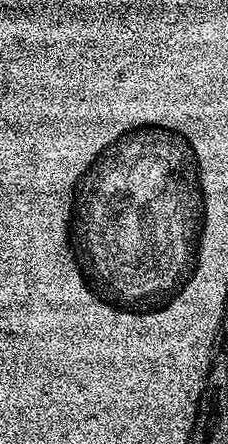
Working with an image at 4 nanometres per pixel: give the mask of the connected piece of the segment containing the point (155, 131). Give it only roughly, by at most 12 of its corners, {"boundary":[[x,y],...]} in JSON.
{"boundary":[[125,124],[77,171],[66,257],[164,314],[207,234],[195,141]]}

